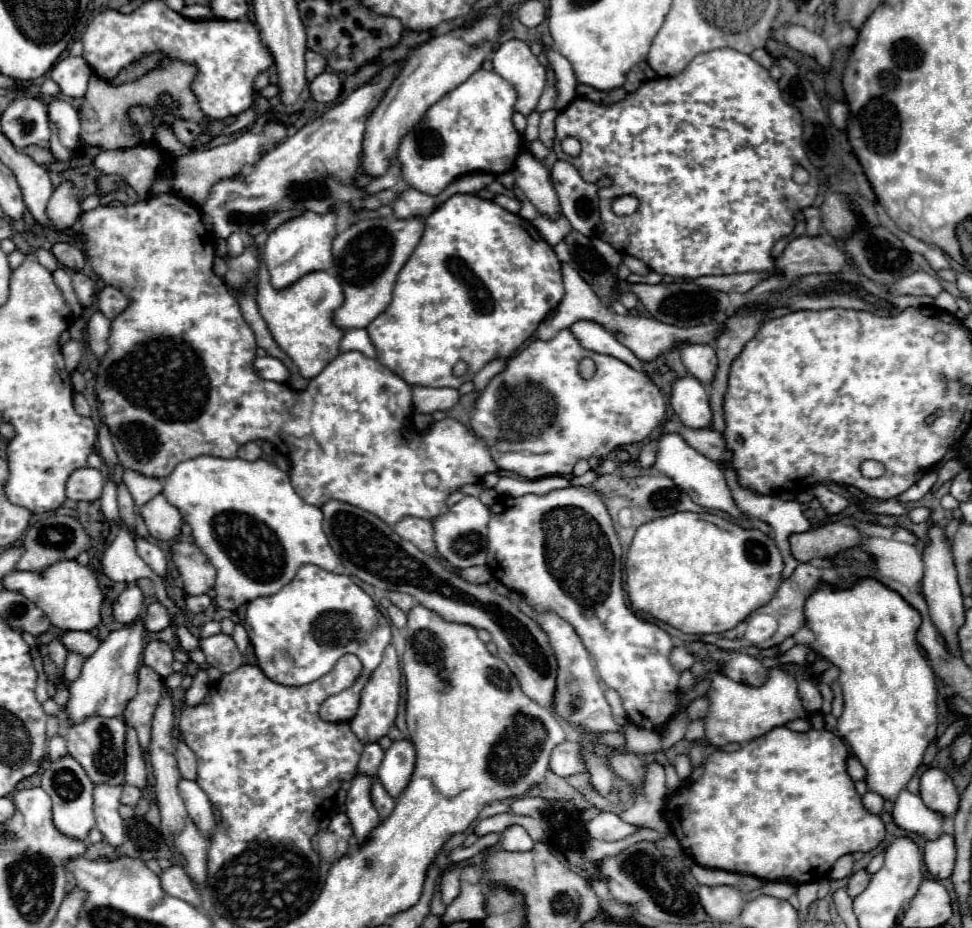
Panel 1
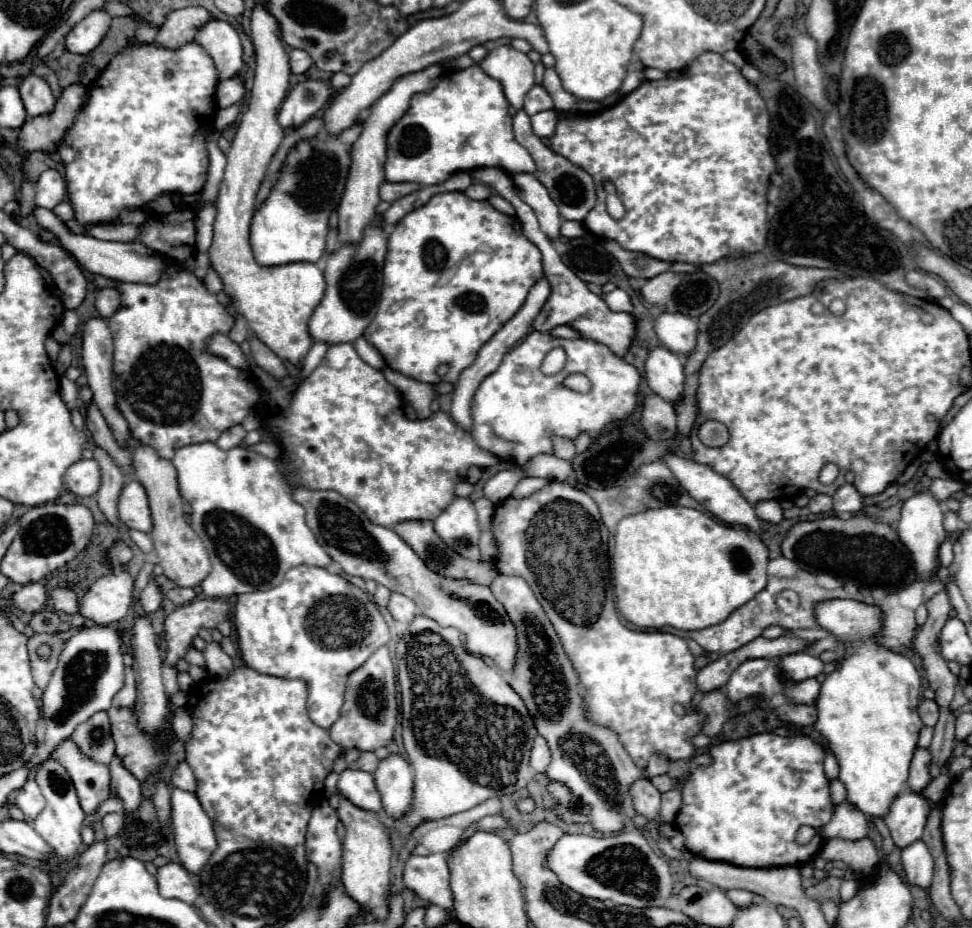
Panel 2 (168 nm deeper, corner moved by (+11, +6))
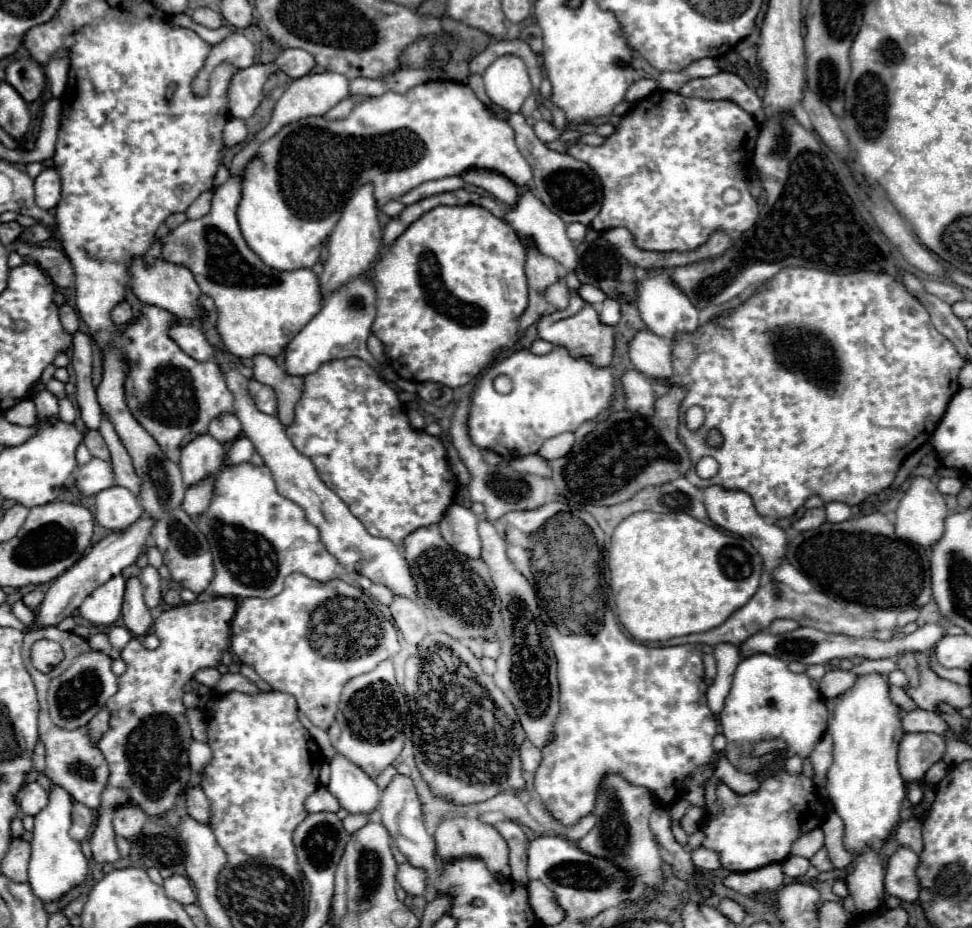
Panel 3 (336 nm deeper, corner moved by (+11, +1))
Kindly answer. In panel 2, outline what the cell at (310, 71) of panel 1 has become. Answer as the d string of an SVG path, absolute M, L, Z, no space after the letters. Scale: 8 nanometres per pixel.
M291 49L289 57L291 57L291 71L295 75L297 73L307 73L307 69L313 65L313 59L303 49Z

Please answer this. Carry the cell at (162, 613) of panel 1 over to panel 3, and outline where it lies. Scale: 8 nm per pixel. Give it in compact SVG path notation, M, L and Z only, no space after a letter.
M145 566L139 574L141 584L145 588L145 602L149 608L155 608L161 602L161 580L159 572L153 566Z

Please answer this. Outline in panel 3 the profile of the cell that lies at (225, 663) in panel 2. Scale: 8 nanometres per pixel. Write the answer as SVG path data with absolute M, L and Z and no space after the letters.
M225 674L221 678L221 682L215 686L215 692L225 694L225 692L231 692L231 690L237 690L237 692L243 692L243 694L257 694L259 692L257 684L253 684L249 678L241 676L241 674Z

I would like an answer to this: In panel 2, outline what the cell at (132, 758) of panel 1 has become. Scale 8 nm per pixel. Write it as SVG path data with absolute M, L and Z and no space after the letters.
M115 755L111 765L111 793L121 797L125 803L125 811L135 811L141 801L141 787L137 777L125 769L123 761Z

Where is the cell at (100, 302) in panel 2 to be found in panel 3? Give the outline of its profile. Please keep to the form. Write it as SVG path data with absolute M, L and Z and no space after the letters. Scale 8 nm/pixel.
M121 302L121 304L117 304L115 308L113 308L113 322L117 324L117 326L127 326L129 322L133 320L133 308L129 306L129 302Z

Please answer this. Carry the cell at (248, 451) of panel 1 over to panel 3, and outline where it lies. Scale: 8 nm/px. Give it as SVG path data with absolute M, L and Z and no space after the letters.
M221 414L211 420L209 434L217 438L221 444L229 444L233 442L233 438L241 434L241 422L237 422L235 414Z

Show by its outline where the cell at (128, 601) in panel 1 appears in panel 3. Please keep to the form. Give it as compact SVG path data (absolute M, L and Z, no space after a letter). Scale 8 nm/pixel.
M113 576L83 600L79 612L91 624L111 626L121 616L123 594L125 594L125 578Z

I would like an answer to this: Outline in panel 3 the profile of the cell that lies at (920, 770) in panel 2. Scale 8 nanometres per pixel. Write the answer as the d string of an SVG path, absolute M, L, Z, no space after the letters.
M905 732L899 742L899 772L903 780L919 780L943 756L943 738L933 732Z

